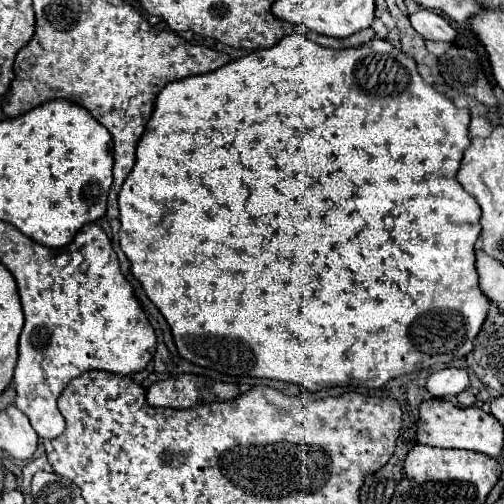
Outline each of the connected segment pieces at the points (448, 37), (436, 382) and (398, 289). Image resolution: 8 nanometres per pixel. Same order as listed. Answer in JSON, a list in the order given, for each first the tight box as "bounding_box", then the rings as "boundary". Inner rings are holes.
[{"bounding_box":[410,9,456,41],"boundary":[[[420,9],[416,13],[412,13],[410,17],[412,27],[424,37],[424,39],[432,39],[432,41],[452,41],[456,37],[456,31],[448,25],[448,21],[432,11]]]},{"bounding_box":[426,369,468,399],"boundary":[[[442,369],[434,371],[426,379],[426,389],[432,397],[442,399],[446,395],[458,395],[460,391],[468,389],[468,373],[464,369]]]},{"bounding_box":[118,35,490,391],"boundary":[[[288,35],[282,41],[278,41],[274,47],[248,53],[242,59],[232,61],[212,73],[194,75],[194,77],[186,77],[186,79],[168,83],[160,91],[156,105],[154,105],[154,113],[146,125],[142,139],[138,141],[134,169],[130,171],[130,175],[126,177],[126,181],[118,193],[118,209],[120,209],[120,223],[122,223],[120,231],[118,231],[118,243],[130,261],[130,273],[142,283],[150,301],[160,309],[160,313],[168,321],[180,357],[184,357],[186,361],[196,363],[200,367],[218,371],[218,373],[236,375],[236,377],[260,377],[260,379],[288,381],[288,383],[302,385],[308,391],[320,391],[320,389],[336,387],[336,385],[340,385],[340,387],[354,385],[354,387],[376,389],[398,375],[414,373],[420,369],[430,369],[434,365],[444,365],[444,363],[450,363],[452,357],[466,357],[474,347],[474,339],[476,339],[476,335],[486,319],[488,307],[490,307],[490,301],[484,297],[484,293],[478,285],[478,273],[476,273],[476,265],[474,265],[474,261],[476,261],[474,243],[480,235],[480,207],[476,205],[476,199],[470,197],[470,193],[464,193],[464,187],[456,181],[462,153],[470,145],[468,123],[470,123],[468,109],[458,109],[446,95],[436,93],[418,75],[416,63],[412,59],[408,59],[404,53],[394,49],[392,43],[380,41],[380,39],[372,39],[368,45],[362,45],[356,49],[334,51],[334,49],[324,49],[302,35]]]}]

